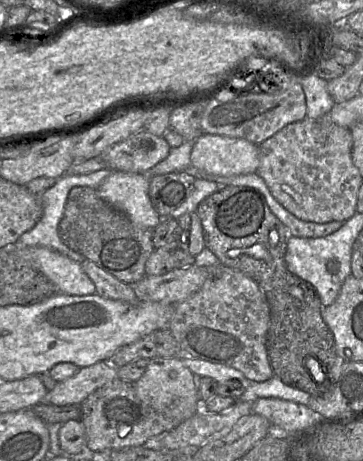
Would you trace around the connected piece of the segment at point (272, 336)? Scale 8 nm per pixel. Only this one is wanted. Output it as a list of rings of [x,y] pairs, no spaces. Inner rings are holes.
[[[222,186],[204,199],[197,207],[201,220],[206,248],[221,264],[238,270],[255,280],[264,292],[270,306],[271,319],[267,335],[267,350],[274,375],[297,389],[314,397],[330,389],[341,373],[343,360],[337,355],[334,336],[322,317],[322,304],[314,287],[291,273],[285,262],[287,243],[291,232],[271,211],[265,197],[246,186]]]

